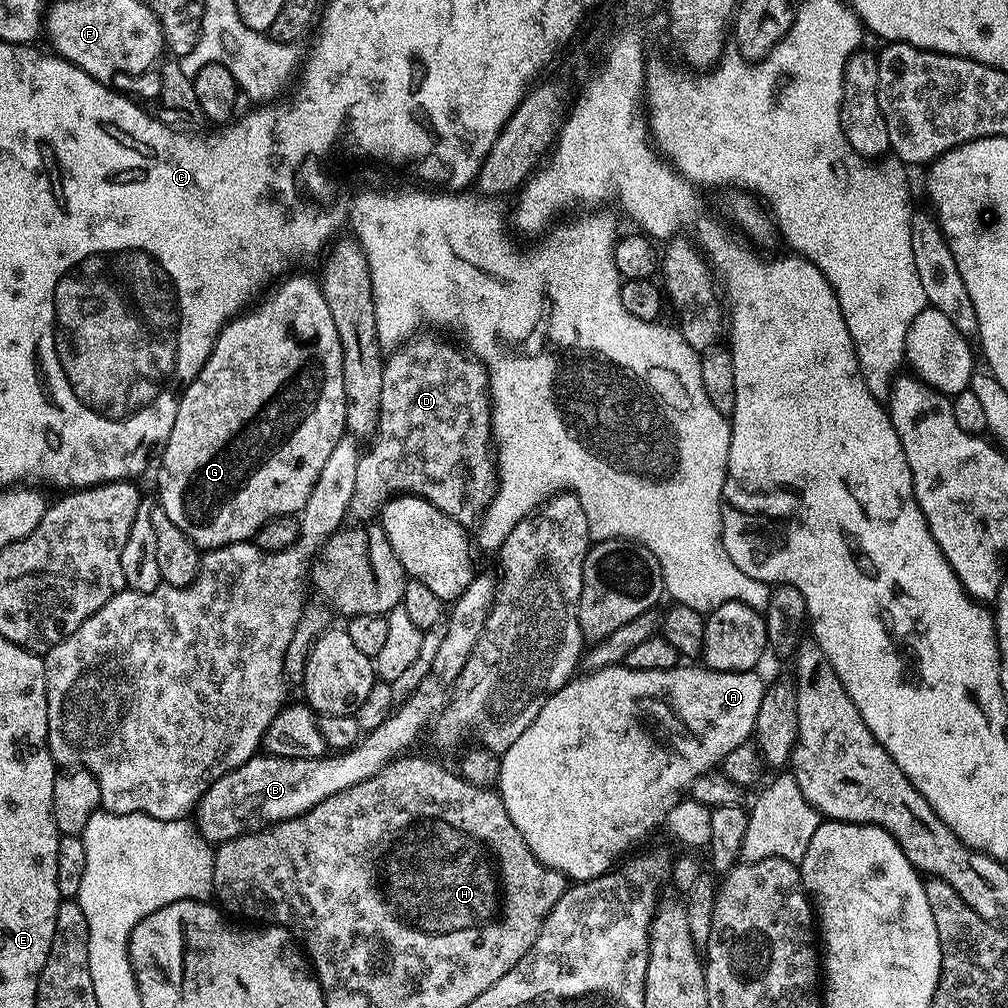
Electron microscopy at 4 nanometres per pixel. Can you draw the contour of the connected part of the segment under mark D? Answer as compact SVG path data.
M423 332L403 341L393 351L397 352L385 359L382 406L376 430L370 437L372 445L360 453L358 475L354 478L354 498L350 498L348 510L351 519L368 522L393 496L421 496L454 518L454 522L464 529L472 530L481 523L498 489L498 460L494 455L492 392L488 388L488 371L471 351L463 352L450 341Z

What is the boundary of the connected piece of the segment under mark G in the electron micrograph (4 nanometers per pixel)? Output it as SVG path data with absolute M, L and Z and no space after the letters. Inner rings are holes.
M292 276L284 280L257 308L249 307L232 317L224 329L216 335L216 342L202 370L191 380L180 394L180 405L174 418L174 430L170 430L168 443L163 445L160 456L160 477L156 484L160 487L158 507L166 510L166 518L182 530L201 550L225 548L228 544L243 544L251 541L256 532L270 518L291 516L299 513L310 498L310 490L326 466L334 446L346 434L346 394L342 386L342 342L338 342L338 330L334 330L334 318L330 318L330 306L322 294L319 283L308 276Z

